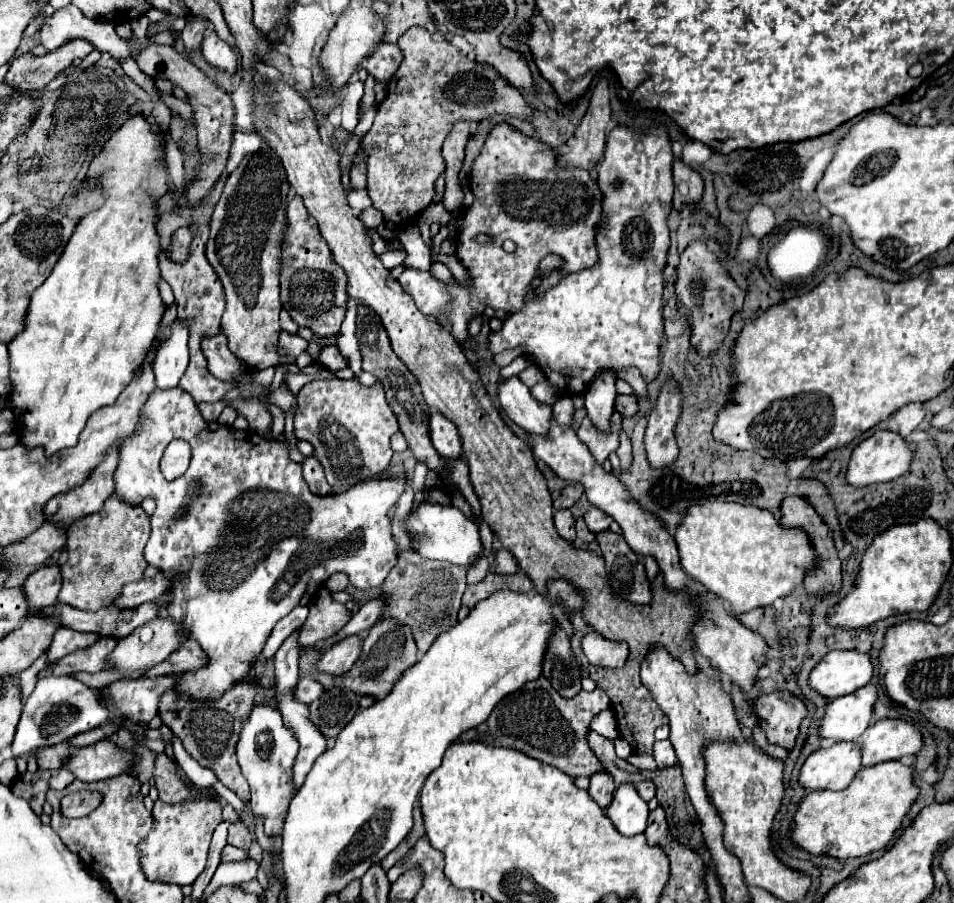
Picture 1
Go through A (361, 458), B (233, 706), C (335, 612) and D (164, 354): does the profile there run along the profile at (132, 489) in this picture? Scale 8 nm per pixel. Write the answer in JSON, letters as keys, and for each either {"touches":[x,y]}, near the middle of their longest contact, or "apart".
{"A":{"touches":[357,483]},"B":{"touches":[207,699]},"C":{"touches":[314,594]},"D":{"touches":[167,388]}}

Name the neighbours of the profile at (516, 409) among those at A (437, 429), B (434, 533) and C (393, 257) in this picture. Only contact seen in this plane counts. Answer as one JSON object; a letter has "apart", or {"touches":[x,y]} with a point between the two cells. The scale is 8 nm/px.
{"A":"apart","B":"apart","C":"apart"}

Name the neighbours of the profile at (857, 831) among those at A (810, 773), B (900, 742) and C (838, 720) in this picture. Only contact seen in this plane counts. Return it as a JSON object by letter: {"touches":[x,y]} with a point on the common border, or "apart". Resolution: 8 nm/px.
{"A":{"touches":[836,790]},"B":{"touches":[886,762]},"C":"apart"}

